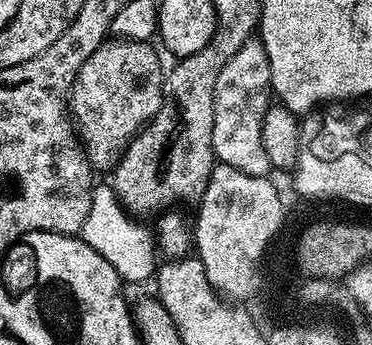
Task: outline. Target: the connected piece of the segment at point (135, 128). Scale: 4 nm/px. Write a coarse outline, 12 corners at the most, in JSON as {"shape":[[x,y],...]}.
{"shape":[[152,43],[83,62],[67,112],[90,169],[112,170],[159,114]]}

